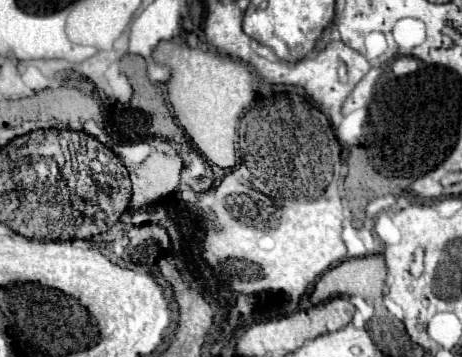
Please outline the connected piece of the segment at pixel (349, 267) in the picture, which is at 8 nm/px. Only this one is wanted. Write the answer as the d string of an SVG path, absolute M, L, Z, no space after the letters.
M365 256L365 258L351 258L341 262L339 266L327 270L319 282L315 284L309 302L311 304L319 304L331 296L363 296L369 302L369 296L381 296L383 286L385 286L385 276L387 276L387 268L385 268L385 260L383 256Z

